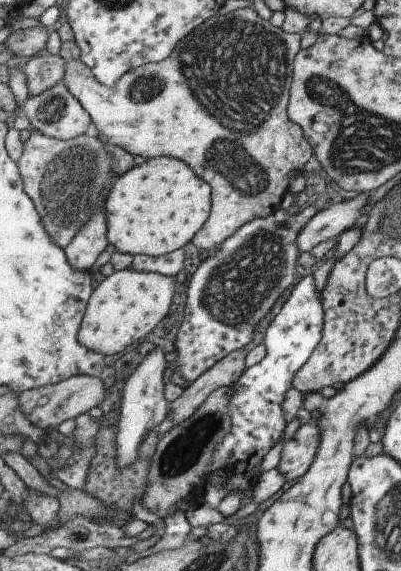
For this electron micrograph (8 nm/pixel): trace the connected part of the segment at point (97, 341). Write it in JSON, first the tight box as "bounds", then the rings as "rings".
{"bounds":[78,268,176,356],"rings":[[[134,268],[115,271],[95,288],[95,292],[88,302],[83,324],[80,326],[78,340],[92,352],[98,352],[104,356],[124,352],[128,346],[133,348],[140,343],[138,340],[143,340],[142,338],[146,334],[150,334],[168,316],[174,296],[176,296],[176,280],[172,276],[162,276],[155,272],[138,272]]]}

